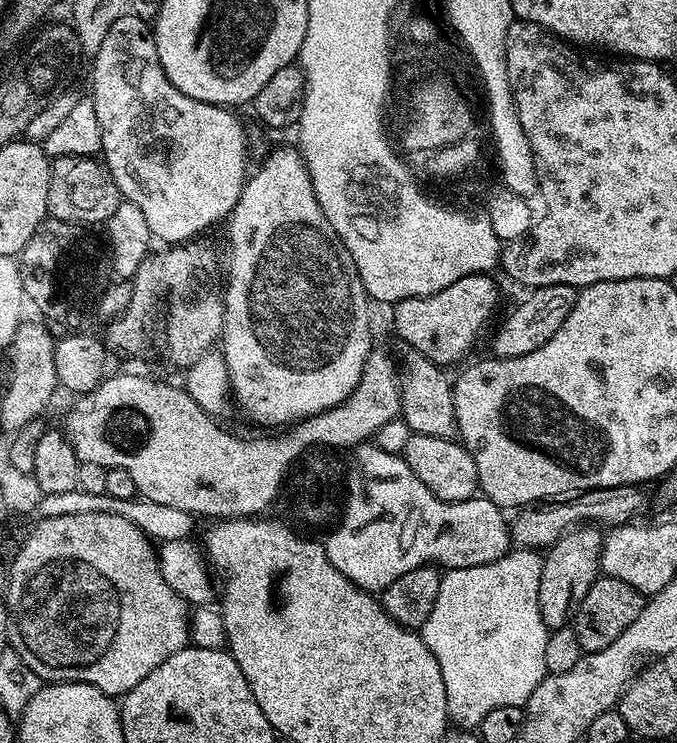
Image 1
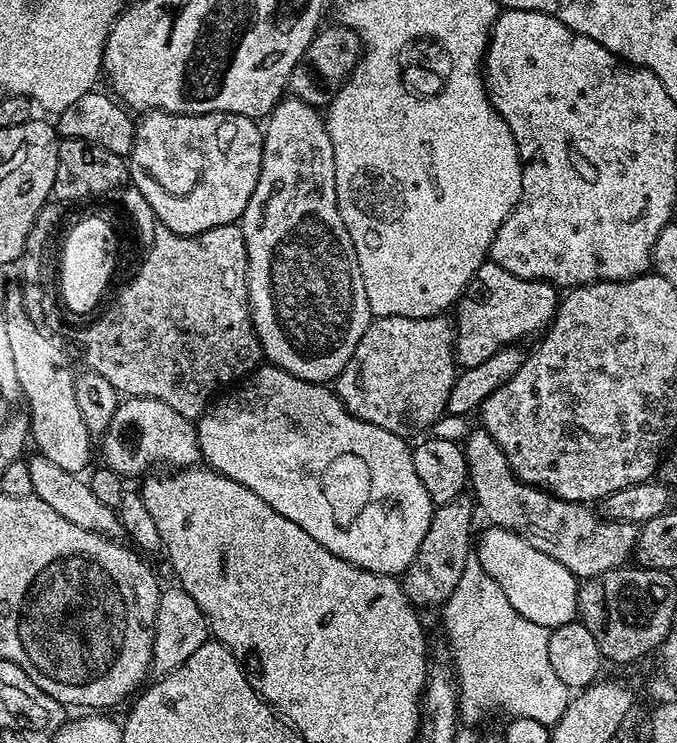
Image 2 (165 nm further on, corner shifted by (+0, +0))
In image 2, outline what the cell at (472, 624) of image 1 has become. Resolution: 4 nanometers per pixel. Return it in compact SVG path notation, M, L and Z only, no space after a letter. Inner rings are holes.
M469 558L466 570L462 570L462 579L454 586L454 594L442 605L444 612L444 636L448 639L448 648L452 651L451 667L458 685L458 716L461 721L476 724L487 712L497 708L500 712L508 712L509 717L535 718L549 726L562 718L570 699L570 689L562 679L554 674L550 666L549 629L538 626L538 622L530 622L530 618L522 618L514 606L510 606L510 598L502 594L502 586L482 570L480 561Z

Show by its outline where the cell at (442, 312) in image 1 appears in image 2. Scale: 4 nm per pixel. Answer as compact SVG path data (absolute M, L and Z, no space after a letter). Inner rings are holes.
M486 262L478 266L474 281L476 296L468 294L455 305L456 362L461 369L473 368L498 350L519 345L527 336L543 333L556 319L558 289L546 280L527 280Z

